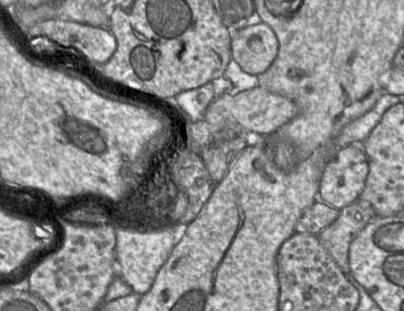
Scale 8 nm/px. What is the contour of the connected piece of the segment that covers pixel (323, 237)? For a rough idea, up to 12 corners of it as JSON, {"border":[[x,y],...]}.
{"border":[[357,199],[316,235],[345,276],[350,243],[375,217]]}

